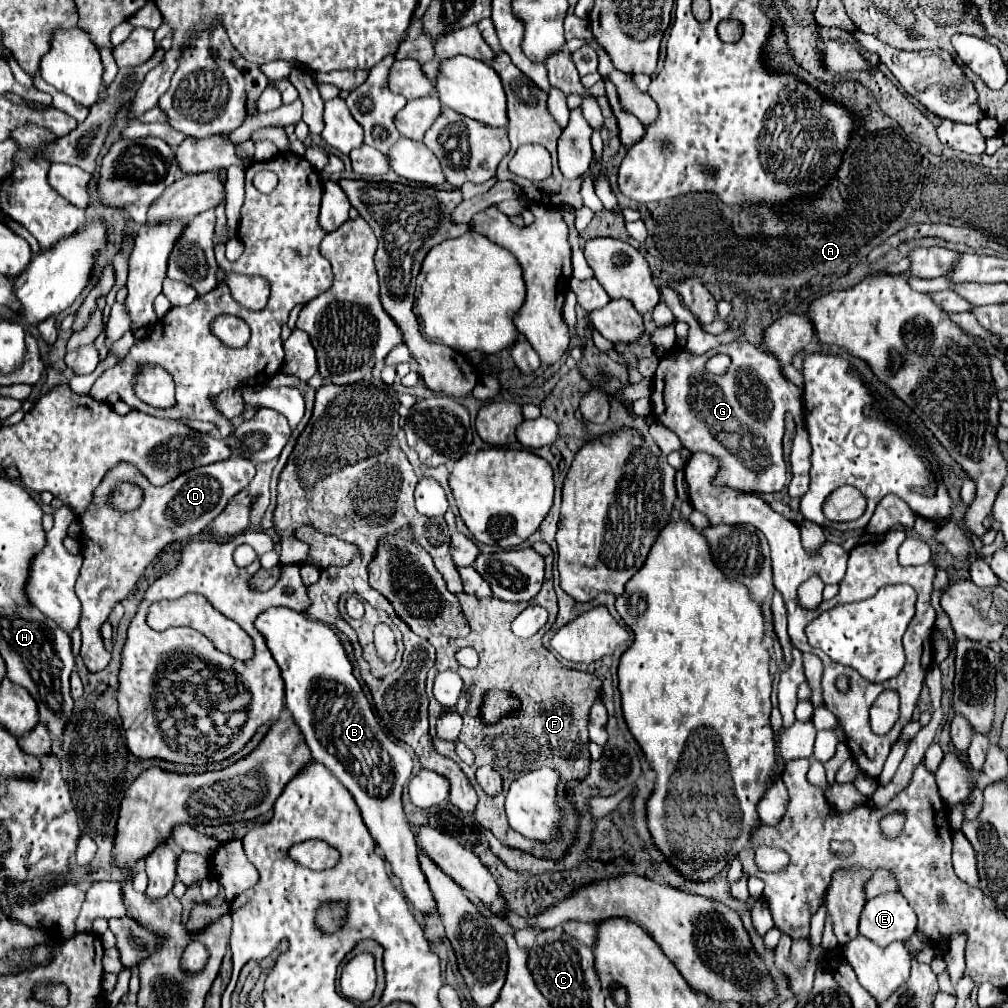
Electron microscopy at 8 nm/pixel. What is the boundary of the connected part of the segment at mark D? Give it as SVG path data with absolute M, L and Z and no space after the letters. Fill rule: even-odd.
M229 457L219 463L191 469L179 475L177 481L169 481L163 487L153 487L145 477L139 477L139 473L131 469L131 465L117 465L115 469L111 469L111 473L107 473L107 477L95 491L91 509L83 513L83 517L79 517L83 523L83 531L79 537L83 545L83 567L75 591L81 601L81 657L91 673L103 671L111 659L111 653L103 647L99 627L107 621L113 607L123 601L135 587L147 565L157 557L159 551L163 551L165 545L195 537L205 527L209 527L211 521L225 509L227 501L235 493L245 489L253 477L255 465L243 457ZM119 483L133 483L141 487L143 501L137 509L127 513L111 509L109 495L113 485Z

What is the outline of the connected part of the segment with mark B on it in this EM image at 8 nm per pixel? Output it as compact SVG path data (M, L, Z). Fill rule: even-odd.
M287 607L267 609L265 613L261 613L257 617L255 627L267 639L273 659L277 661L277 665L281 669L281 677L285 681L285 705L291 711L293 719L299 723L303 735L305 735L305 741L313 753L313 759L317 763L323 763L347 787L347 791L353 795L353 799L363 815L363 821L365 821L371 837L383 849L385 859L391 865L391 871L399 877L405 897L413 903L415 909L431 915L435 911L435 899L431 895L431 889L427 885L423 871L419 869L415 835L411 831L407 815L403 813L403 803L401 803L403 787L411 777L413 759L411 759L409 751L405 747L397 745L395 741L391 741L389 735L383 731L383 727L379 725L367 695L363 693L359 681L353 675L353 665L347 657L347 651L345 651L339 635L329 625L309 619L303 613L291 611Z

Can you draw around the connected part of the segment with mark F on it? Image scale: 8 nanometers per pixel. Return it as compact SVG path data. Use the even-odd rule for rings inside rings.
M535 543L533 549L543 555L545 559L545 583L543 589L529 601L529 603L507 603L497 597L471 597L467 593L459 593L459 603L463 607L463 613L469 621L471 633L465 639L445 639L445 637L435 637L437 639L437 659L433 669L429 671L427 677L427 695L431 695L431 681L439 671L451 669L459 673L465 679L467 689L471 687L471 699L461 699L459 705L455 705L455 711L463 717L463 729L459 733L459 741L469 745L477 757L475 765L465 765L457 753L455 753L455 743L445 741L437 737L435 733L435 723L437 717L443 713L441 705L431 701L429 705L429 723L431 723L431 737L433 745L439 753L447 755L449 759L455 759L459 767L465 771L469 781L475 783L475 771L481 765L491 765L503 777L519 777L519 773L529 773L539 767L551 767L551 769L565 769L569 773L569 781L585 781L589 775L589 733L587 733L587 719L593 703L601 697L601 681L583 671L567 669L557 661L557 657L543 647L541 633L531 637L531 639L517 639L511 633L511 623L513 619L527 607L527 605L541 605L549 609L549 619L557 619L557 597L553 589L553 551L547 543ZM459 647L473 647L479 653L479 665L475 669L465 669L463 665L457 663L455 653ZM491 689L507 689L517 699L521 701L521 709L517 715L509 717L505 723L497 725L487 725L479 717L477 709L483 701L483 695Z

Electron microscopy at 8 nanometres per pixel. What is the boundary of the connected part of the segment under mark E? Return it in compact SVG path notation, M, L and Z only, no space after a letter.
M901 891L881 893L867 901L859 923L859 933L879 947L905 941L917 927L917 915Z

